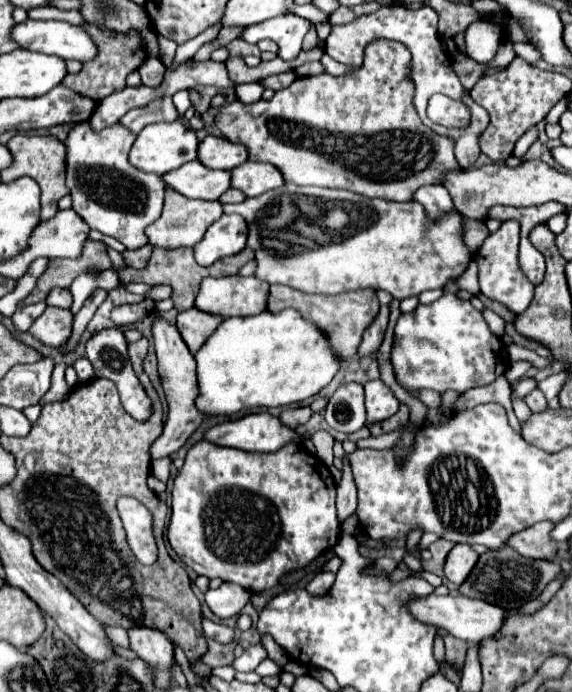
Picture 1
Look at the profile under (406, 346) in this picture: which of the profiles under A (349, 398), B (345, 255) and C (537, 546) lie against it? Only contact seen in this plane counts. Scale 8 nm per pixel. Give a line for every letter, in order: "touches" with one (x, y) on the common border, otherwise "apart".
A: apart
B: touches (448, 280)
C: apart

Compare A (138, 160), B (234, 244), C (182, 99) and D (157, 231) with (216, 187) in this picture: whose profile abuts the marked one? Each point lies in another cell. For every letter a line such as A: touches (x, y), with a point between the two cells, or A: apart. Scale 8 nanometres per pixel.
A: touches (179, 166)
B: apart
C: apart
D: touches (188, 196)

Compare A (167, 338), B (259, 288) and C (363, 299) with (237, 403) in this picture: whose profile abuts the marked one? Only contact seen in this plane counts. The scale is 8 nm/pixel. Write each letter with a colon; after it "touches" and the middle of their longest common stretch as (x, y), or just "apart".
A: touches (196, 387)
B: touches (245, 316)
C: touches (312, 323)

